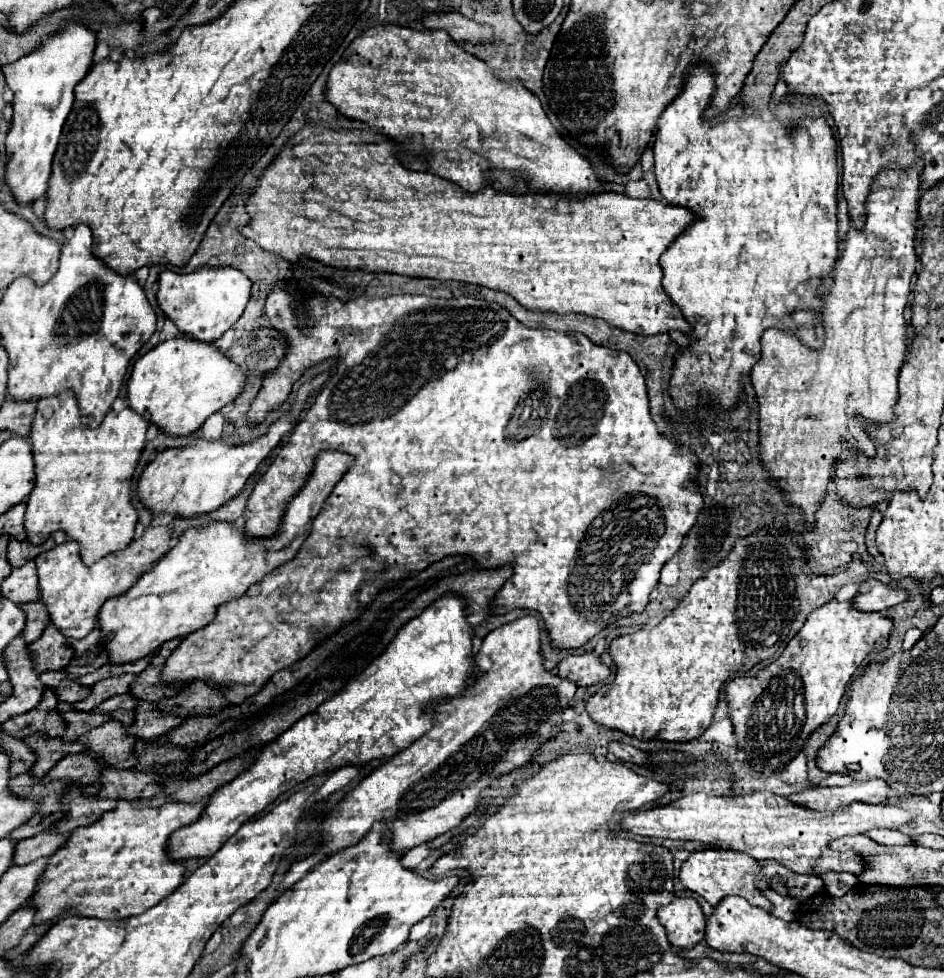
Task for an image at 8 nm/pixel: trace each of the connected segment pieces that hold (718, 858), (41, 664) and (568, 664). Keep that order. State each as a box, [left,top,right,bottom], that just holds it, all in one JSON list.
[[678,849,772,911],[30,623,74,673],[558,651,610,685]]

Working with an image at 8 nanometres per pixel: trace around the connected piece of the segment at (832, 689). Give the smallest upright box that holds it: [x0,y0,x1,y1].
[726,599,892,771]

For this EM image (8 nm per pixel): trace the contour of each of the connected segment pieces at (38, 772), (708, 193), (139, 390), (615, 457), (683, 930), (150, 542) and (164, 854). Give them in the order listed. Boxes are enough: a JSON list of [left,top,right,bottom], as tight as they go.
[[24,733,86,777],[652,61,838,409],[128,335,246,435],[162,285,704,703],[658,895,706,947],[36,525,172,639],[36,797,210,919]]

